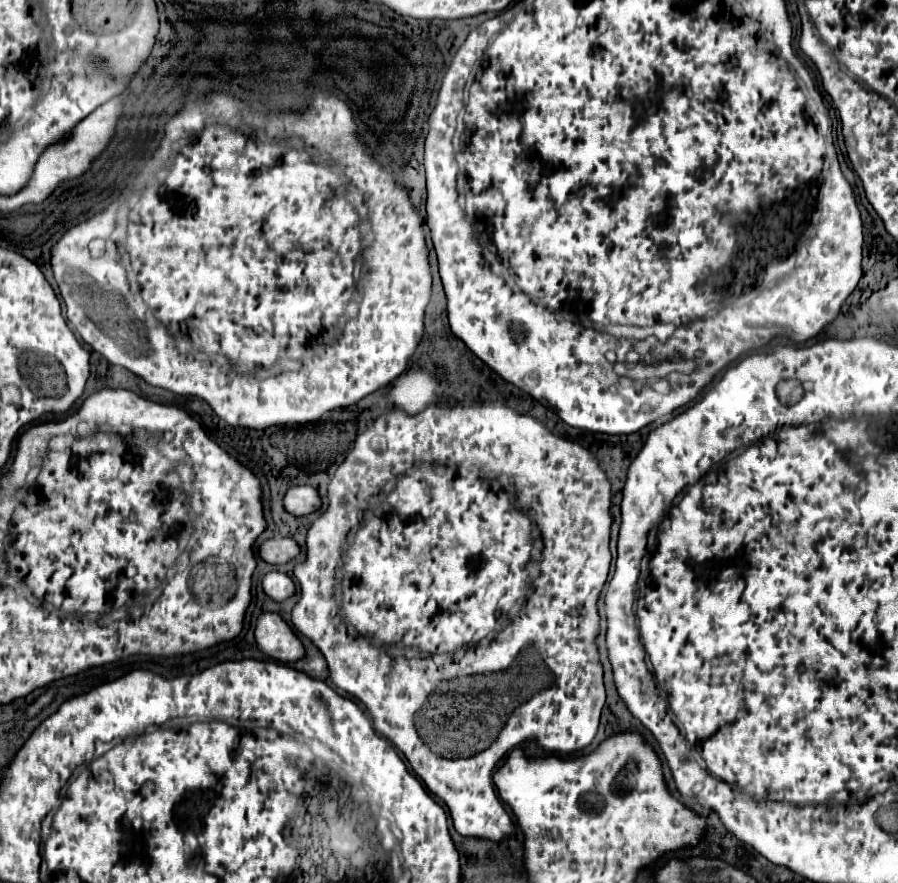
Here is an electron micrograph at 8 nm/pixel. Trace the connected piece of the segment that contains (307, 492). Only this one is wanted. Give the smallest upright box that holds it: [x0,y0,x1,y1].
[282,485,320,517]

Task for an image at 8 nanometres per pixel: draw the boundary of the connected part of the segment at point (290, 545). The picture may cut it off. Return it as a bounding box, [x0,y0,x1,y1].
[260,535,300,565]

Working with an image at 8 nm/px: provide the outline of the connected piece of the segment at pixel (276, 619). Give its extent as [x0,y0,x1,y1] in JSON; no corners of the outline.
[254,613,304,663]

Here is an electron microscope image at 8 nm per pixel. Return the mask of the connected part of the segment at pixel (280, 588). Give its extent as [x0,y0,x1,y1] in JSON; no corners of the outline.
[262,571,294,601]

